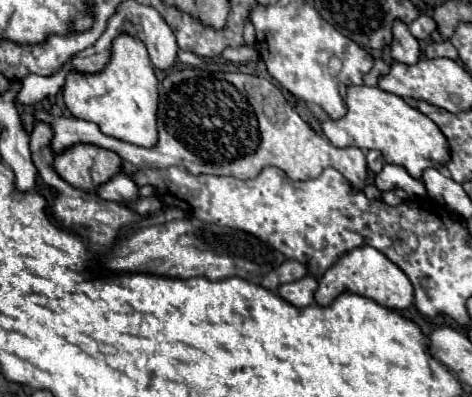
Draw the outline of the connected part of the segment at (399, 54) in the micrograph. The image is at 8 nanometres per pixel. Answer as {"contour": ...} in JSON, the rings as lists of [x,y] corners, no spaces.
{"contour":[[[400,19],[392,25],[392,45],[390,45],[390,49],[392,49],[390,55],[392,55],[394,61],[414,65],[420,59],[418,41],[412,37],[406,23],[400,21]]]}

